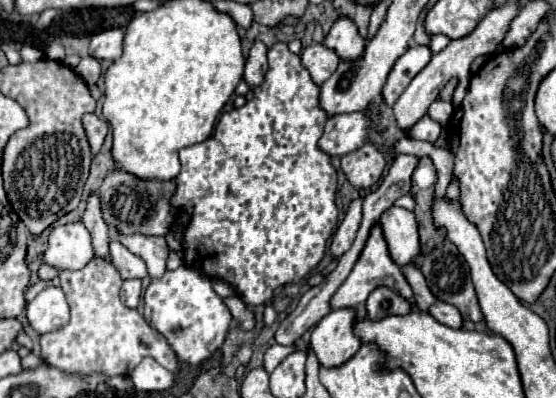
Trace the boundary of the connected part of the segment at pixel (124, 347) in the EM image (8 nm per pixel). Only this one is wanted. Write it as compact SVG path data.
M94 257L84 269L60 271L60 281L72 315L68 325L40 337L42 359L46 363L68 373L100 373L108 377L128 375L144 357L154 357L172 373L182 367L164 335L152 329L136 309L122 305L118 297L122 277L112 263Z

